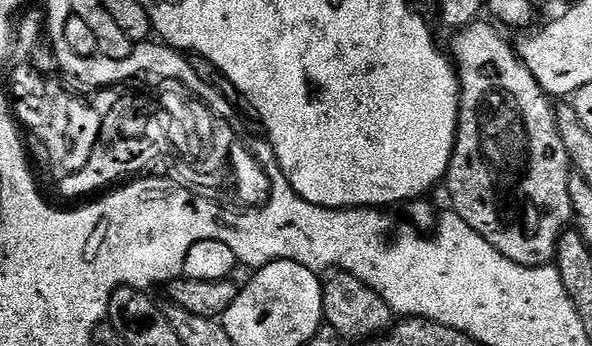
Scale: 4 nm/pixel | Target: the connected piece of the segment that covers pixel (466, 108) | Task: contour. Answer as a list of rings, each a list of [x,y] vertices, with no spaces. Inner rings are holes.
[[[477,20],[463,27],[450,49],[456,75],[460,77],[460,123],[446,175],[446,187],[452,197],[451,209],[466,220],[482,240],[498,248],[506,260],[514,260],[519,266],[547,266],[555,259],[561,236],[574,222],[566,144],[562,144],[549,95],[545,94],[538,80],[534,80],[517,47],[513,43],[511,46],[491,21],[484,21]]]

